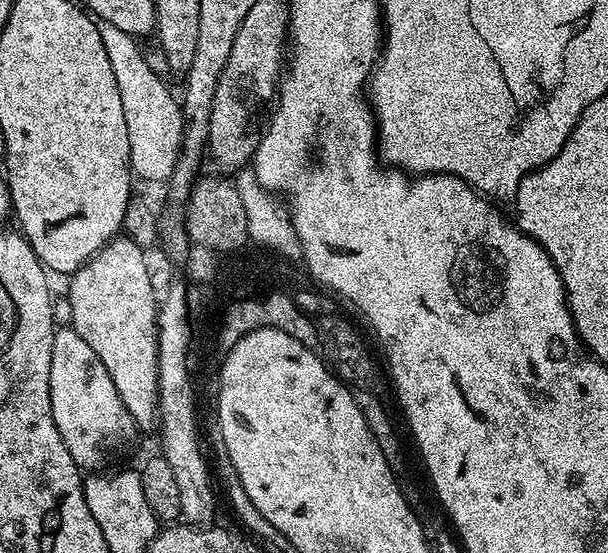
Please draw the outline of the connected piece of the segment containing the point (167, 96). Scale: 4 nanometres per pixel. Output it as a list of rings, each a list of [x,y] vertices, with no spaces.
[[[102,23],[99,33],[105,45],[105,54],[113,67],[117,88],[124,107],[125,126],[128,127],[130,162],[132,173],[145,179],[168,181],[179,157],[179,145],[183,143],[183,110],[180,101],[167,89],[167,84],[151,69],[143,56],[136,37]]]

